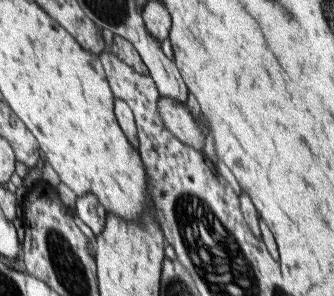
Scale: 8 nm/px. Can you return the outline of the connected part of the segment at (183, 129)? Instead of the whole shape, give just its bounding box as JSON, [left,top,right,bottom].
[155,97,205,151]

